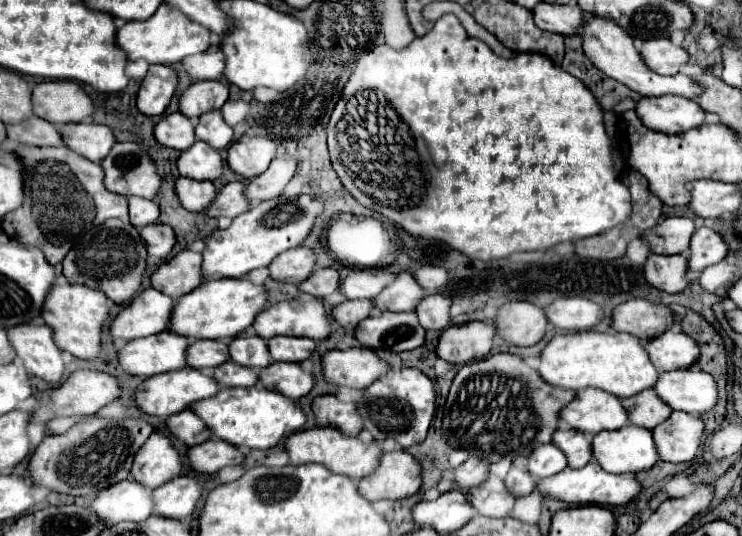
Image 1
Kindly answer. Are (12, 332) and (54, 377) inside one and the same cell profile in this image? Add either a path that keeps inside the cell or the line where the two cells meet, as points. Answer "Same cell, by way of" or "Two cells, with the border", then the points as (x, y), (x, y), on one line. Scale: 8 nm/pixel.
Same cell, by way of (35, 367)

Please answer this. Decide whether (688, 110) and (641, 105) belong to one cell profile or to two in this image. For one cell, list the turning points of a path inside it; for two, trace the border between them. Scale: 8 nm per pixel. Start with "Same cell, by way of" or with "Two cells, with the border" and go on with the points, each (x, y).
Same cell, by way of (674, 116)

